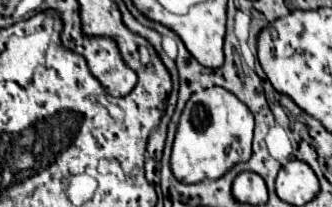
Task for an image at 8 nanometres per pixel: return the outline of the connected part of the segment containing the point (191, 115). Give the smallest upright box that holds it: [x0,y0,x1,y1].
[171,87,255,183]

